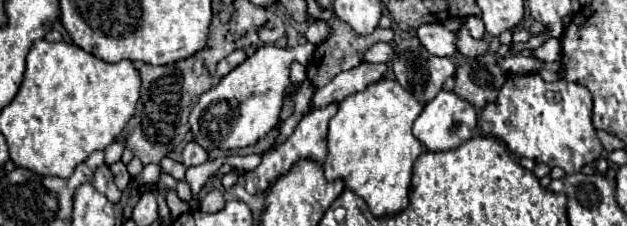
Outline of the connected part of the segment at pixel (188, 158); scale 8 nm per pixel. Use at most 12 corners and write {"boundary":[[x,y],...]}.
{"boundary":[[196,141],[184,147],[182,163],[200,165],[208,159],[208,151]]}

